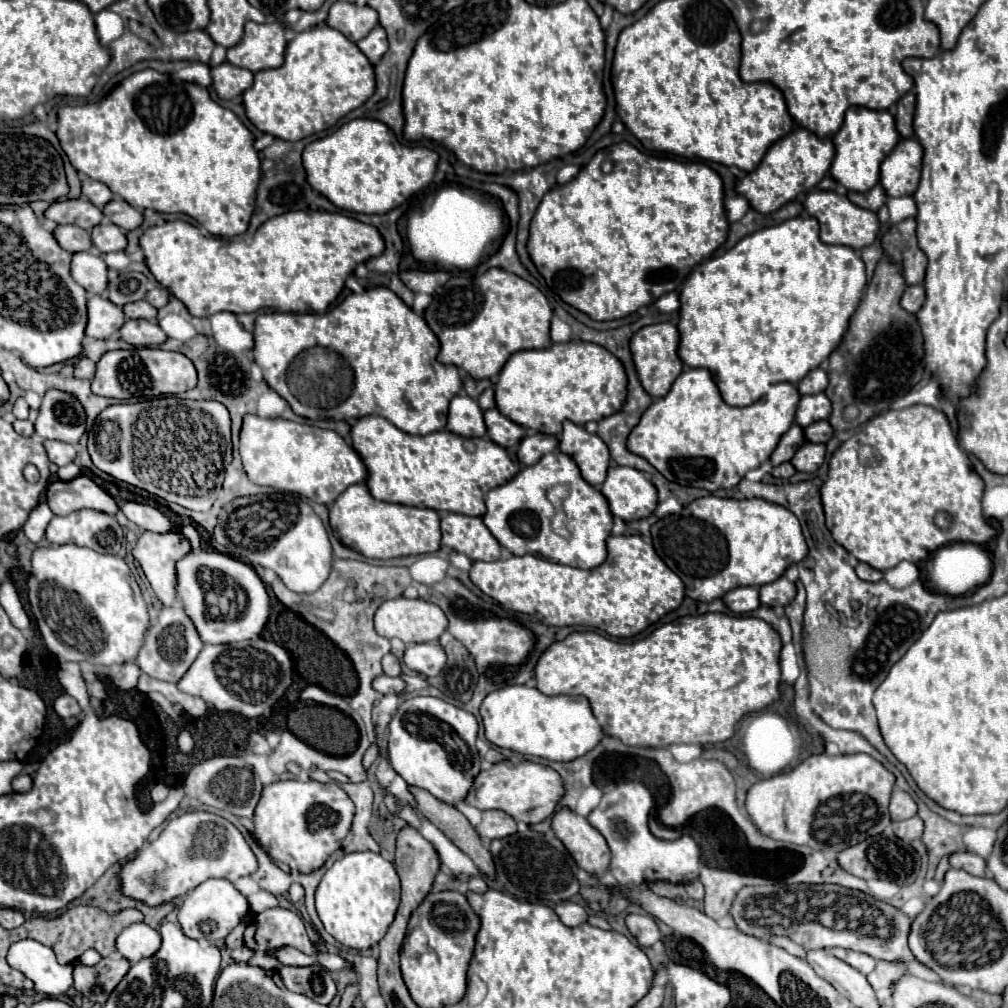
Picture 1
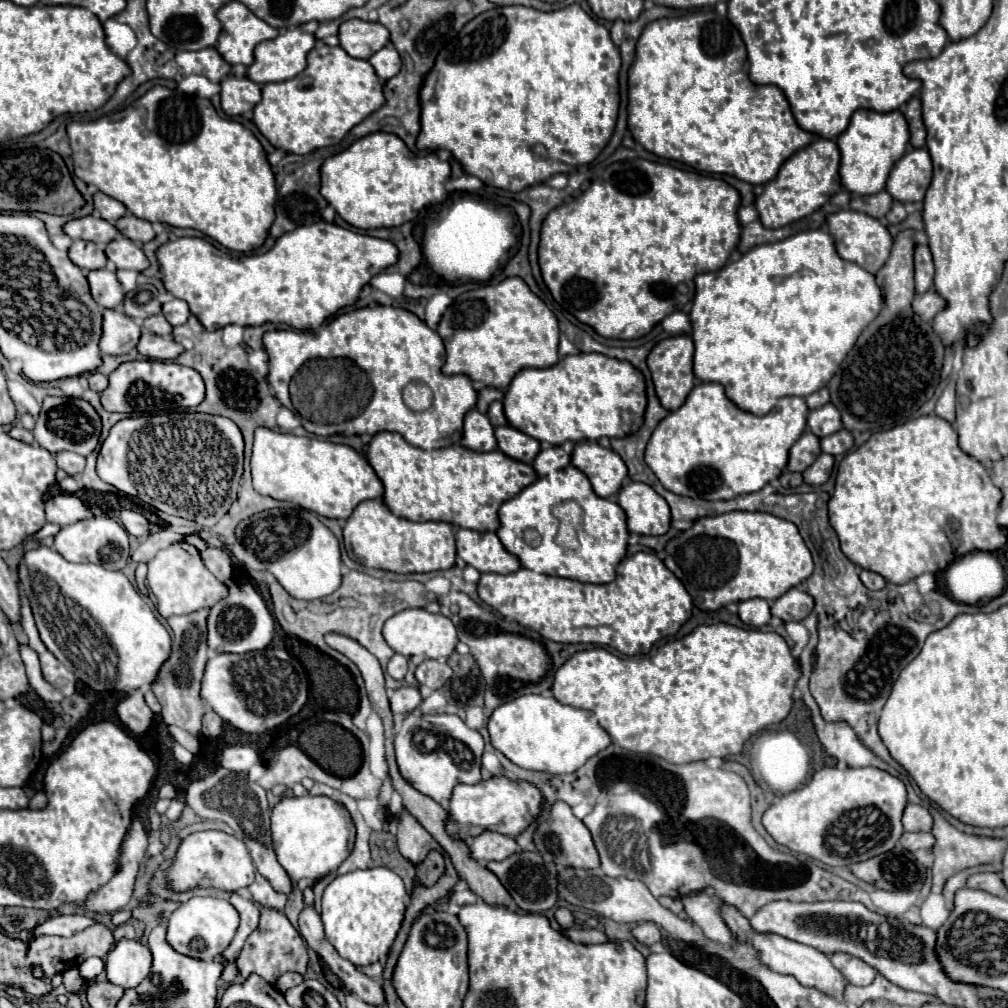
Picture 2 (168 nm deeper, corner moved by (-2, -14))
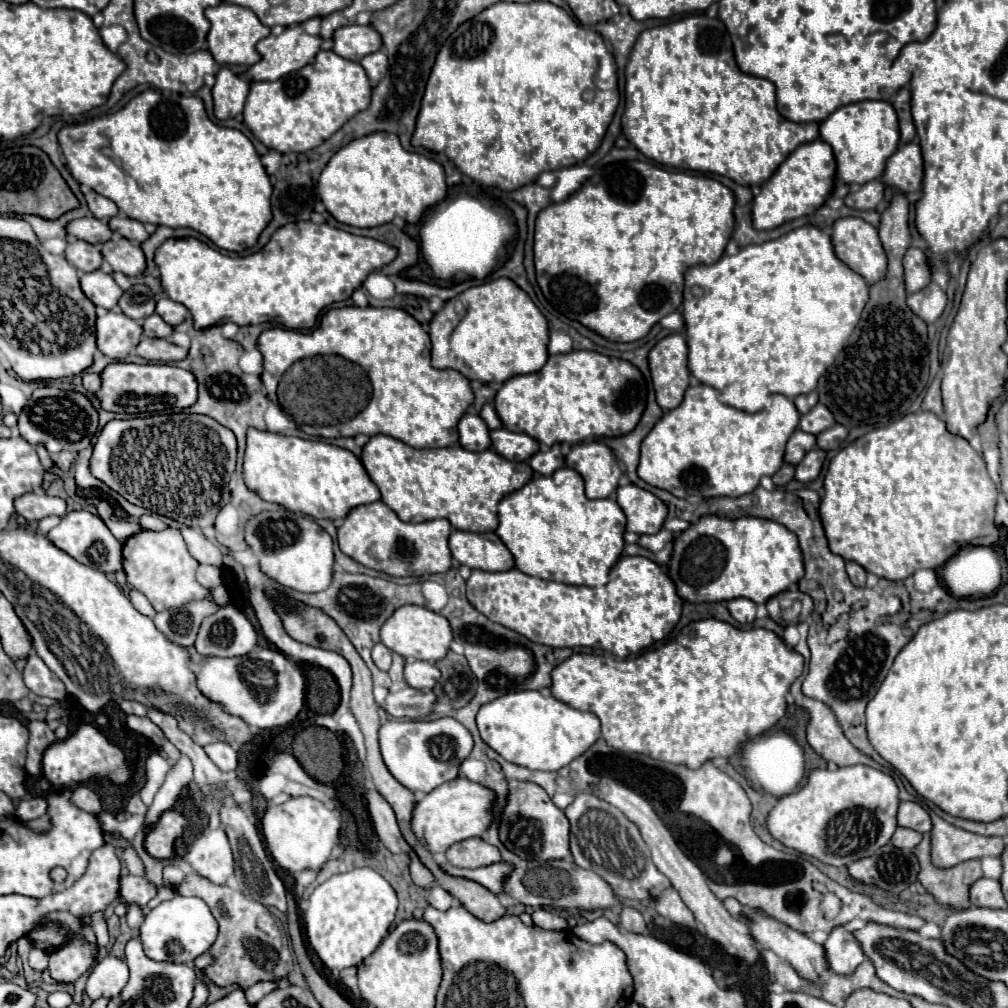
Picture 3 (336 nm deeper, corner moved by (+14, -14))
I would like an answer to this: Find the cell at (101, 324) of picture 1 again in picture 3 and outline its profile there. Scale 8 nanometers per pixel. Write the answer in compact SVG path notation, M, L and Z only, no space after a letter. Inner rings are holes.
M106 310L96 320L96 346L108 358L124 360L138 346L140 336L142 326L122 312Z

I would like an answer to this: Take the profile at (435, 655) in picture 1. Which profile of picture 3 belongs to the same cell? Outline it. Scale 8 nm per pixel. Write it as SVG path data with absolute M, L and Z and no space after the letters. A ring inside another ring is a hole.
M410 660L404 666L404 678L412 688L430 690L436 684L436 680L440 678L440 670L432 662Z

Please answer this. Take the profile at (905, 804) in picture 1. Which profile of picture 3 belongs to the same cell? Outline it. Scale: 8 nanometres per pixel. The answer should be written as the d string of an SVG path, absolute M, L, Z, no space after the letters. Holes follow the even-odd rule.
M900 802L900 806L898 806L898 826L924 834L932 828L932 822L930 822L928 812L922 806L918 806L916 802Z

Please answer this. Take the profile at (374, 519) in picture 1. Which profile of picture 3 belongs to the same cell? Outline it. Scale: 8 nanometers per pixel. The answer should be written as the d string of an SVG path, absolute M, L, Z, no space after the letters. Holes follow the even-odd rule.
M372 502L348 512L338 528L338 546L352 560L388 576L430 576L446 572L452 566L448 550L450 532L452 526L448 520L428 520L420 524L402 522L384 502Z

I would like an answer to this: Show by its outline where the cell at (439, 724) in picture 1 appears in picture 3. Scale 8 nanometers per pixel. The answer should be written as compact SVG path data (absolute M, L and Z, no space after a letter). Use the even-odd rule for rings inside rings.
M438 718L438 720L388 720L380 728L380 750L384 764L392 772L392 776L412 792L428 794L436 786L454 780L458 776L460 760L456 752L472 750L470 732L454 718Z

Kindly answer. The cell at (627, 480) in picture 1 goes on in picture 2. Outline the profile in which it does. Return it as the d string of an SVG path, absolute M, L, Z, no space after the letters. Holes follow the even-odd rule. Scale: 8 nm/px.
M628 482L618 492L618 504L628 516L628 530L634 534L662 536L670 530L670 506L644 482Z

